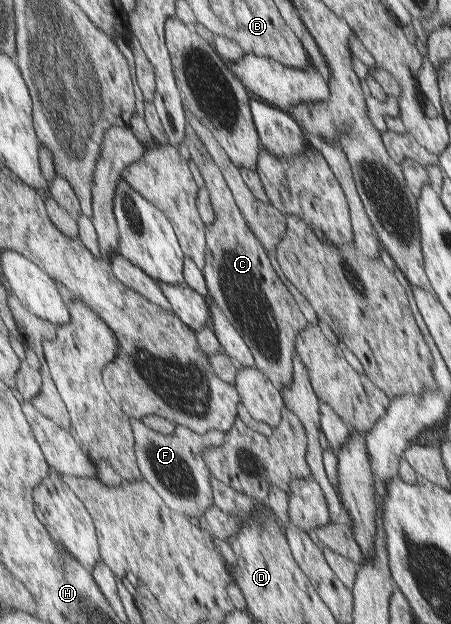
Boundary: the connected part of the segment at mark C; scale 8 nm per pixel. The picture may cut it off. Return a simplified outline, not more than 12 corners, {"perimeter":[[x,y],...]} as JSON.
{"perimeter":[[190,124],[216,216],[203,270],[285,392],[308,320]]}

